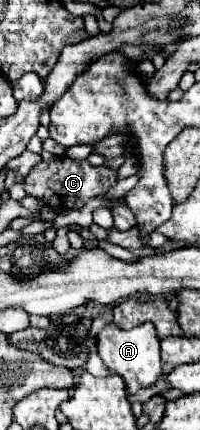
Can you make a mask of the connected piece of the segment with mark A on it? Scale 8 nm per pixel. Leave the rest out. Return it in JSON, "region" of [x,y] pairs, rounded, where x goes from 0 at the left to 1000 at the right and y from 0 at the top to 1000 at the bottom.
{"region":[[[545,751],[485,779],[485,807],[495,807],[495,830],[515,835],[545,867],[605,872],[655,919],[685,914],[685,905],[765,895],[785,877],[805,872],[805,812],[795,812],[795,788],[775,774],[775,756],[755,751],[715,751],[645,770],[615,770],[575,751]]]}

